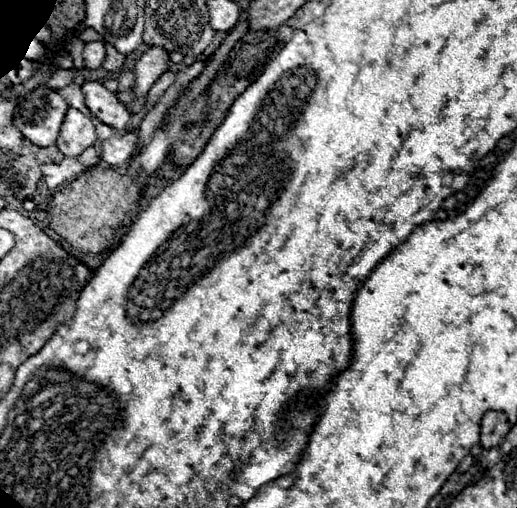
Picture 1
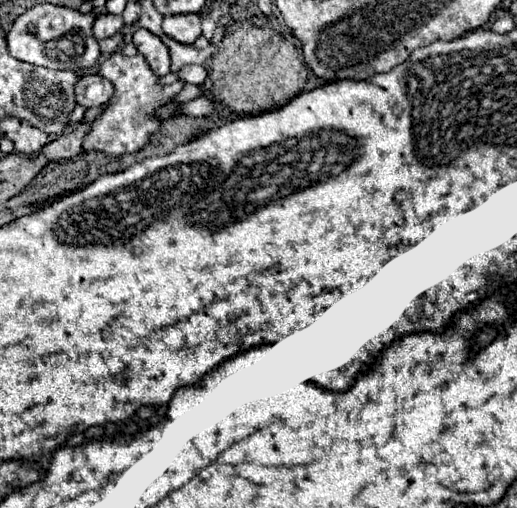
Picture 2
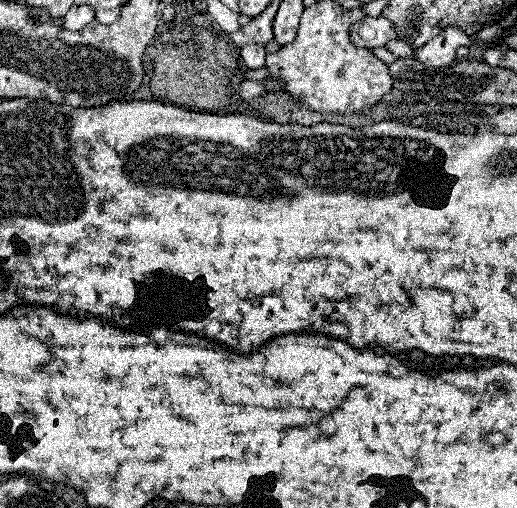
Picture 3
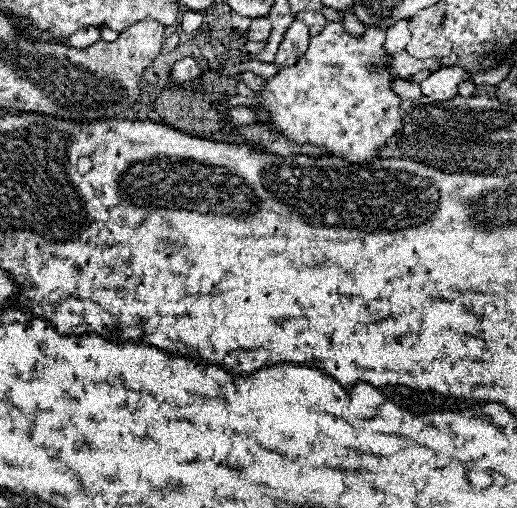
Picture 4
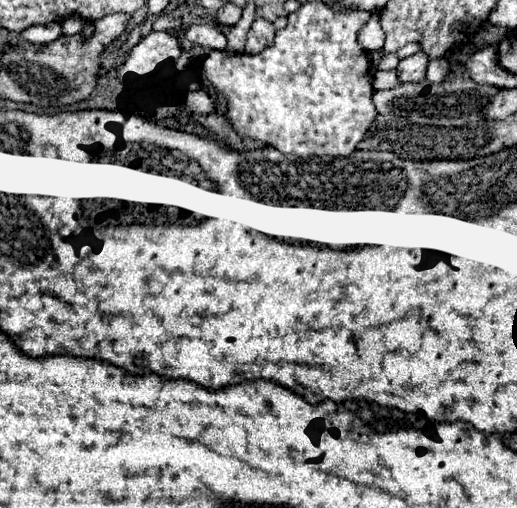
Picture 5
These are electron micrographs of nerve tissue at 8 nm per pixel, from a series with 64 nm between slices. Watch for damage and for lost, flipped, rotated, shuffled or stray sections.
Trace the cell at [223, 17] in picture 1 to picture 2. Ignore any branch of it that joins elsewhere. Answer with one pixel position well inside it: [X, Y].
[28, 140]

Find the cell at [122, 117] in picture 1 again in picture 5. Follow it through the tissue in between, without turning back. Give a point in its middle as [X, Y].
[263, 32]

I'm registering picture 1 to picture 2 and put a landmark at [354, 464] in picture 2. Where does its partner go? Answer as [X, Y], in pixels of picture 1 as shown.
[419, 386]

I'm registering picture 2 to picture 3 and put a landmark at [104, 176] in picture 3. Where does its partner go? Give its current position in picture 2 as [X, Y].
[384, 146]

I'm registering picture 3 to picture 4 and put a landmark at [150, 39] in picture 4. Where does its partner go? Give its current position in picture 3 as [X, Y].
[142, 19]

